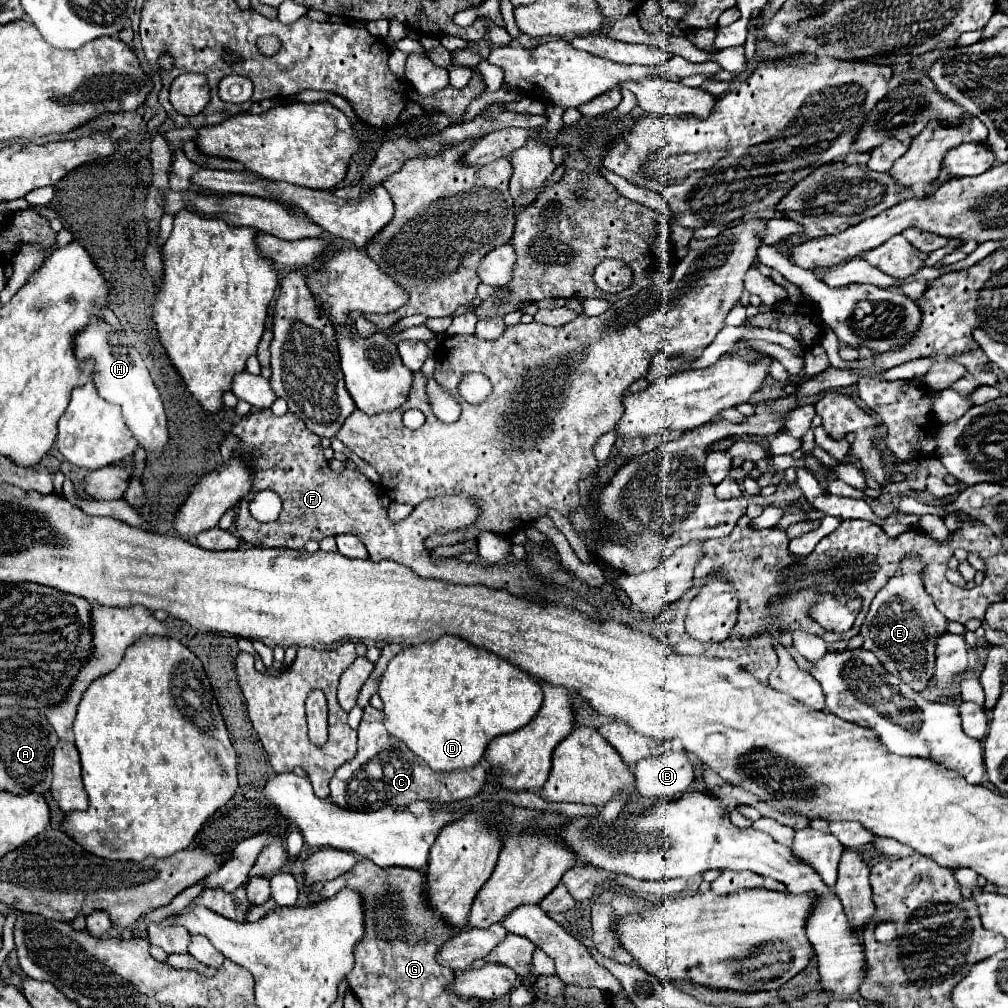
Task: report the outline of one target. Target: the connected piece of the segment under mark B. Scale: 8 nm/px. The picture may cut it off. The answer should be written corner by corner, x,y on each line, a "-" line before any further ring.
686,750
648,756
636,764
636,786
640,796
678,798
694,782
694,766

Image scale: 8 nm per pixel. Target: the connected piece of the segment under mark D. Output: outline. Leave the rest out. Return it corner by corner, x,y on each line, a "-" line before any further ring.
442,636
432,644
426,642
404,648
388,662
378,694
384,702
384,724
388,734
402,740
434,772
454,772
476,766
484,758
490,740
526,726
542,704
540,684
528,672
456,636

